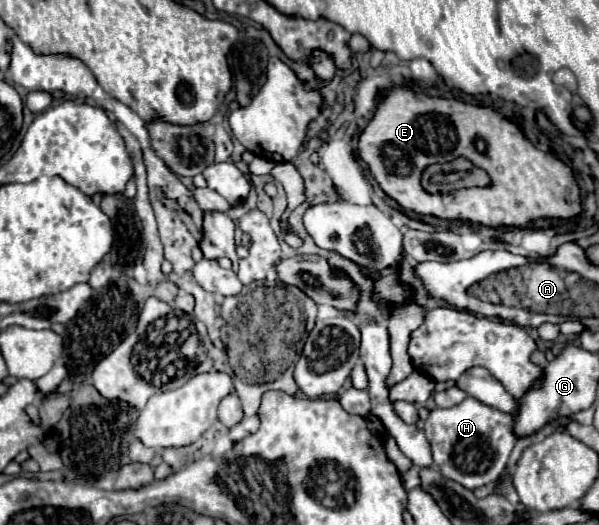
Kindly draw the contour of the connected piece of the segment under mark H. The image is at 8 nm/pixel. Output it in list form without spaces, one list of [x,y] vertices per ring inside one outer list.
[[[467,396],[463,402],[451,408],[431,410],[423,430],[431,442],[433,460],[441,474],[469,490],[475,490],[479,486],[493,484],[505,470],[509,454],[517,442],[517,436],[513,434],[513,422],[515,420],[511,414],[485,406]]]

